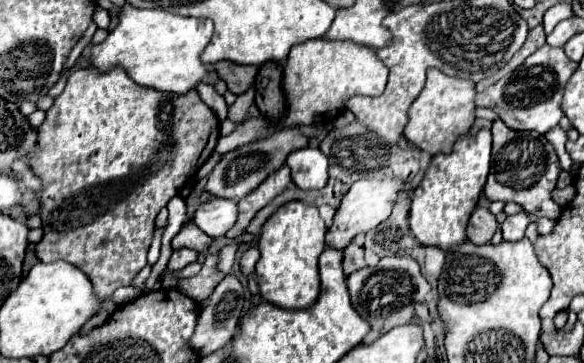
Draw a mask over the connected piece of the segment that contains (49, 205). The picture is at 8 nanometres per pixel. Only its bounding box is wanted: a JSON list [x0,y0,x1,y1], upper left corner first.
[30,65,220,297]

